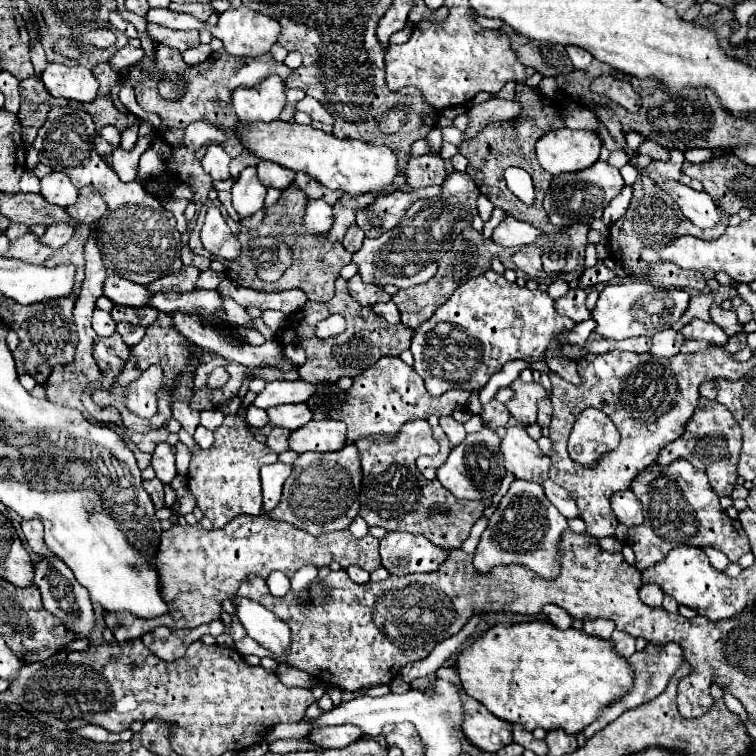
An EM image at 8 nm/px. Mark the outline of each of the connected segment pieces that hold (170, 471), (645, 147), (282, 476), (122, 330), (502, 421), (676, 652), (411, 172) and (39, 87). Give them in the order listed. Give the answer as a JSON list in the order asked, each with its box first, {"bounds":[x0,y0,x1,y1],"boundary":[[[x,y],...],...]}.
[{"bounds":[151,442,177,484],"boundary":[[[161,442],[155,452],[153,452],[153,458],[151,458],[151,468],[155,470],[155,476],[163,482],[163,484],[169,484],[177,470],[175,470],[175,454],[171,452],[171,446]]]},{"bounds":[639,140,669,160],"boundary":[[[643,140],[643,142],[639,144],[639,154],[647,154],[647,156],[651,156],[653,160],[665,160],[665,158],[669,156],[669,152],[667,152],[665,148],[661,148],[659,144],[655,144],[655,142],[651,142],[651,140]]]},{"bounds":[261,462,291,514],"boundary":[[[275,462],[267,464],[261,470],[261,482],[263,482],[263,514],[271,514],[271,510],[281,500],[281,490],[285,480],[291,474],[291,466]]]},{"bounds":[117,322,145,346],"boundary":[[[119,322],[117,324],[117,332],[121,334],[121,338],[123,338],[123,342],[127,346],[135,346],[137,342],[141,342],[141,338],[145,334],[145,328],[143,326],[133,326],[129,322]]]},{"bounds":[479,400,509,430],"boundary":[[[491,400],[489,404],[485,404],[479,416],[483,420],[483,426],[487,426],[491,430],[501,428],[501,426],[507,426],[507,422],[509,422],[509,412],[507,412],[505,404],[495,402],[495,400]]]},{"bounds":[583,642,683,738],"boundary":[[[673,642],[664,646],[656,646],[647,643],[645,650],[635,652],[628,661],[634,667],[633,690],[631,690],[629,694],[625,694],[623,697],[618,698],[617,702],[611,702],[611,704],[609,704],[609,706],[607,706],[607,708],[599,714],[599,720],[591,722],[591,724],[583,730],[585,738],[591,738],[597,730],[601,730],[601,728],[605,728],[609,722],[617,720],[617,718],[619,718],[625,710],[635,708],[635,706],[639,706],[639,704],[643,704],[643,702],[647,702],[647,700],[653,700],[655,696],[659,696],[659,694],[667,688],[667,682],[669,682],[671,674],[673,674],[673,672],[681,666],[681,662],[683,662],[683,650],[681,650],[681,647],[678,644]]]},{"bounds":[407,154,445,188],"boundary":[[[425,154],[409,162],[407,184],[411,188],[425,188],[425,186],[441,184],[443,180],[445,180],[445,162],[441,156]]]},{"bounds":[17,76,59,128],"boundary":[[[31,76],[27,80],[21,80],[19,92],[21,92],[21,110],[19,110],[17,116],[19,116],[23,126],[39,128],[43,124],[43,120],[47,118],[51,106],[59,104],[59,100],[51,98],[45,92],[43,82],[35,76]]]}]

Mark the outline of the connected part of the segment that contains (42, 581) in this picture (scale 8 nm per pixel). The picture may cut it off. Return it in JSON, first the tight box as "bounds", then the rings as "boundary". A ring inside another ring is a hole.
{"bounds":[35,558,93,638],"boundary":[[[43,558],[39,564],[35,564],[35,586],[41,590],[43,596],[43,606],[45,610],[49,610],[51,614],[55,614],[69,630],[75,630],[79,638],[89,638],[91,630],[93,630],[93,606],[89,600],[89,592],[87,588],[83,588],[71,568],[59,560],[59,558]]]}

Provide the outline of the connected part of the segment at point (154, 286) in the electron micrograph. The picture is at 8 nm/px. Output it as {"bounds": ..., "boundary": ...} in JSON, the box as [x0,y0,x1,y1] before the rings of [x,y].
{"bounds":[145,266,199,292],"boundary":[[[183,266],[181,270],[167,274],[165,278],[159,278],[145,288],[151,292],[191,292],[195,290],[195,278],[199,276],[199,270],[195,266]]]}

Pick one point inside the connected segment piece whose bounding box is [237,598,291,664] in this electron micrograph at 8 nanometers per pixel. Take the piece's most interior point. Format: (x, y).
(264, 627)

